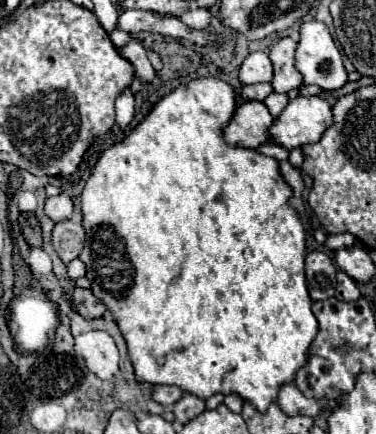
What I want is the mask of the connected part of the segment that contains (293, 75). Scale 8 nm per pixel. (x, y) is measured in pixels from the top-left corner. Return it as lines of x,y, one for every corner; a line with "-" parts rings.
291,37
275,41
269,51
275,71
271,85
277,93
287,93
303,85
303,75
295,67
295,51
297,51
297,41
293,41

